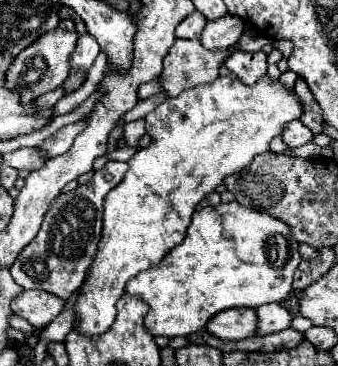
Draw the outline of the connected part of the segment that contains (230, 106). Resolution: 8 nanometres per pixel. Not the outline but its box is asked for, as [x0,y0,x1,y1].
[75,75,303,335]

